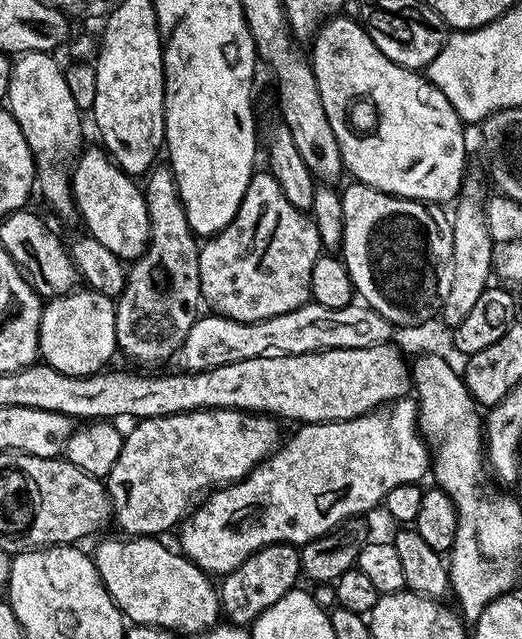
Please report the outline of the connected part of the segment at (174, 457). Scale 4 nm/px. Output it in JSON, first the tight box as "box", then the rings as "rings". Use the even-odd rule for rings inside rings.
{"box":[106,408,280,537],"rings":[[[214,408],[198,412],[183,412],[141,420],[132,433],[124,436],[118,462],[106,477],[108,497],[112,503],[112,520],[125,537],[163,537],[192,515],[204,497],[225,484],[237,484],[249,476],[264,460],[276,451],[280,440],[277,421],[268,414],[245,414],[235,408]]]}

